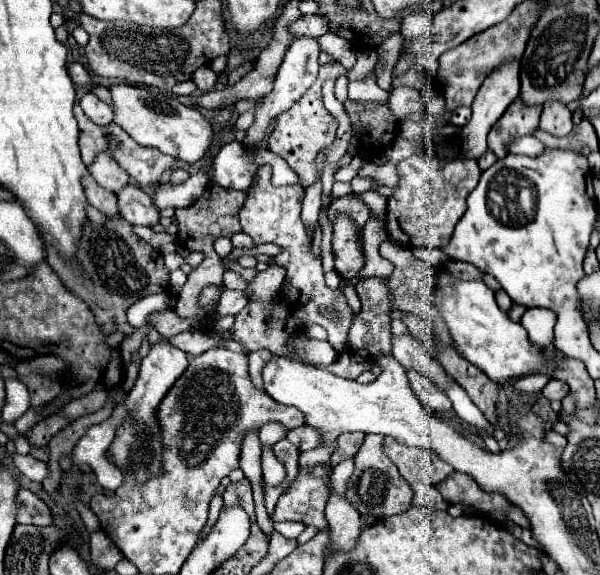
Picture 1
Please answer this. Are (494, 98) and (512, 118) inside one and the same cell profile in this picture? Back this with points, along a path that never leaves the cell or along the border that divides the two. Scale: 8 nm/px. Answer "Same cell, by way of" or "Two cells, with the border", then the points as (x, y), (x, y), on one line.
Two cells, with the border (488, 150), (489, 131), (501, 118), (501, 115), (511, 106), (511, 103), (514, 103), (515, 99), (520, 97)

